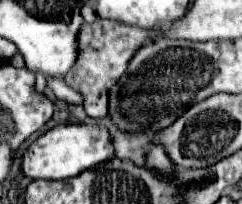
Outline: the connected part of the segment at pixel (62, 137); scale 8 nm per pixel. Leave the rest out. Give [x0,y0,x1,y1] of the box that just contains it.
[23,124,115,180]

